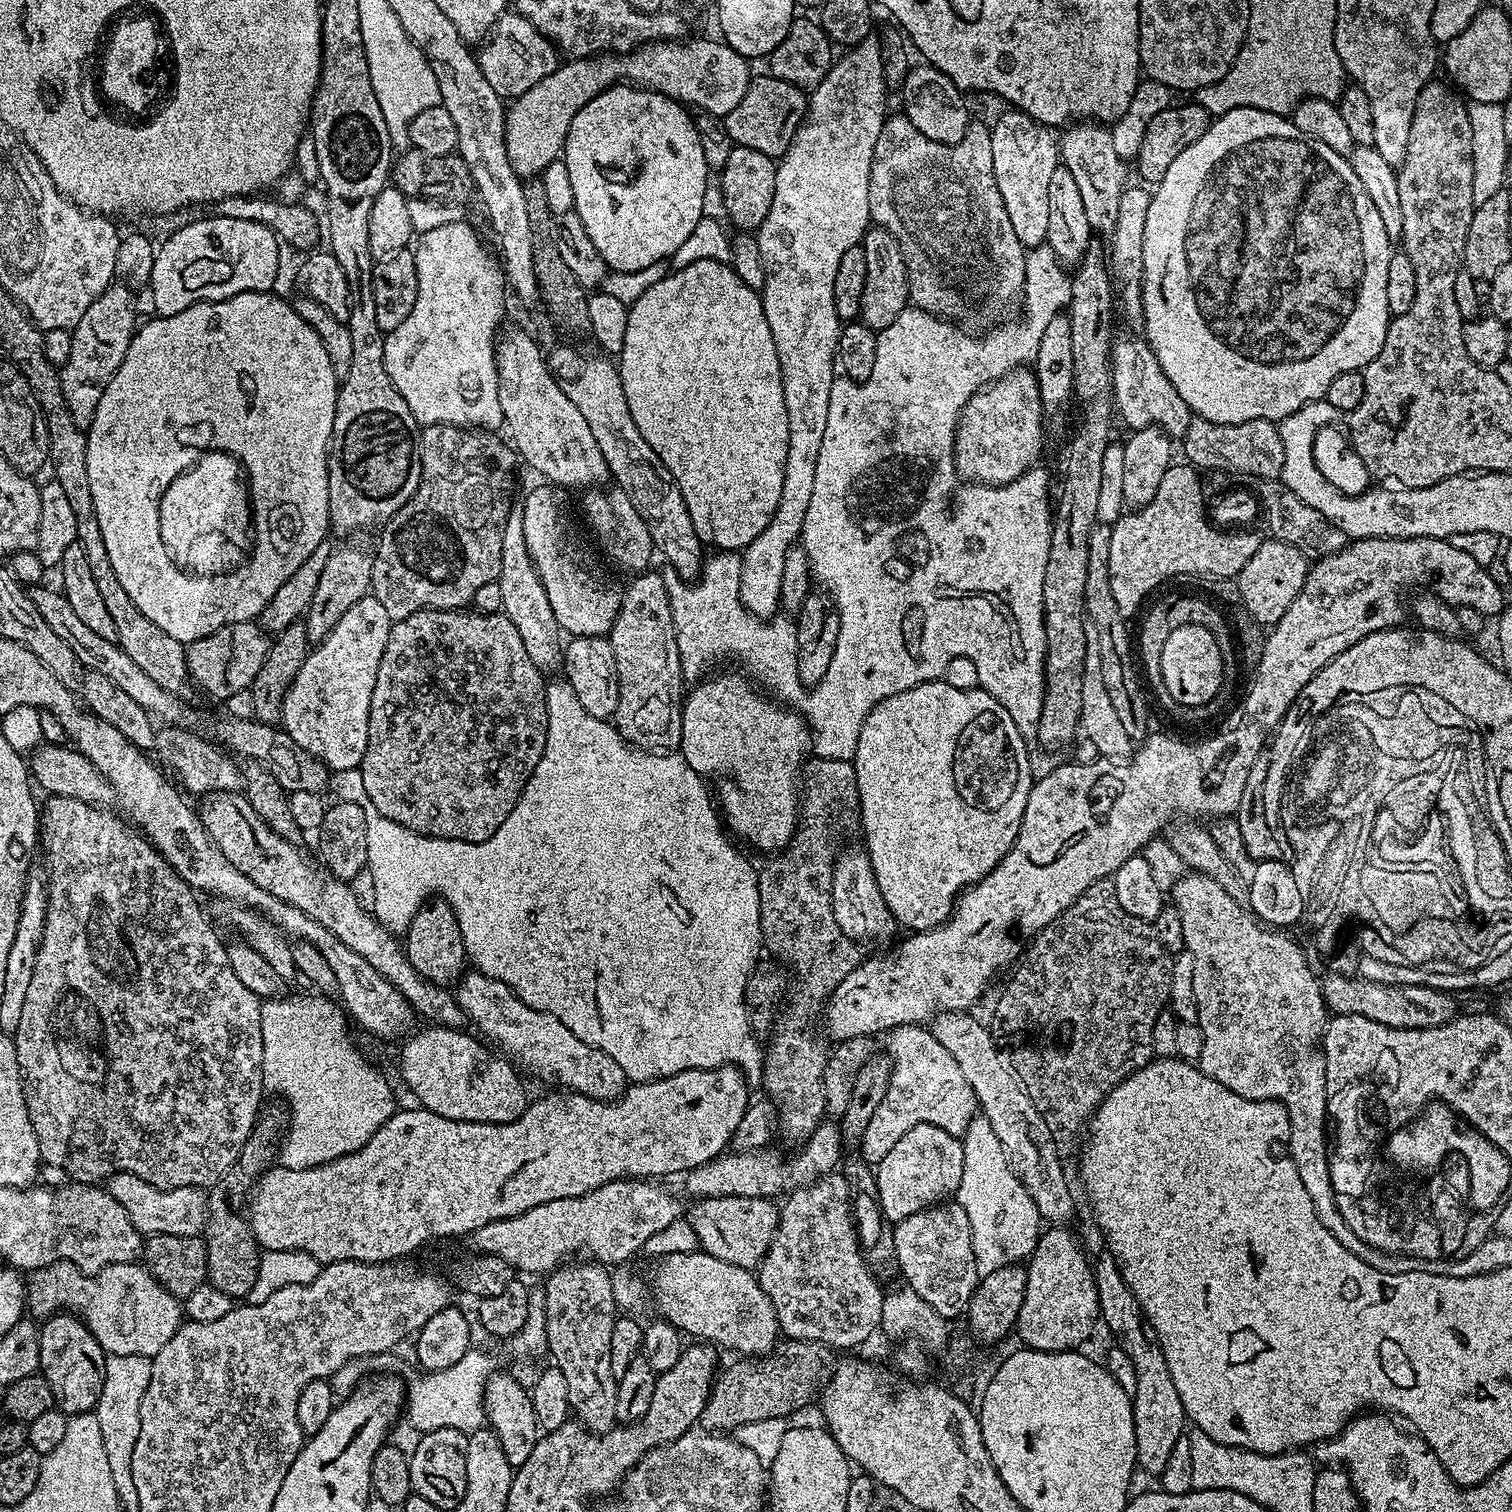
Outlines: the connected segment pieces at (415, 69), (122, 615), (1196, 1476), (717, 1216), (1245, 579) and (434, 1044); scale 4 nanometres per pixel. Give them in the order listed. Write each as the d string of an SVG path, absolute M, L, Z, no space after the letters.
M389 20L384 28L380 23L374 22L370 28L371 30L362 30L361 40L367 58L371 88L384 114L404 114L404 118L409 120L431 109L428 107L434 100L436 102L434 71L420 46L414 44L396 22Z
M97 554L91 557L92 573L96 575L96 585L102 594L102 602L106 604L106 611L110 618L114 620L114 630L116 631L115 642L120 645L121 650L130 656L135 663L147 675L152 678L158 686L162 686L166 691L172 693L183 693L184 683L189 683L188 675L188 653L185 645L179 640L170 638L158 626L143 616L139 610L130 602L128 595L122 590L115 574L113 573L108 557Z
M1199 1430L1193 1431L1189 1435L1189 1440L1190 1455L1193 1458L1193 1489L1237 1492L1249 1501L1253 1500L1254 1503L1260 1504L1260 1508L1264 1510L1282 1496L1282 1472L1278 1474L1278 1470L1274 1470L1274 1462L1286 1462L1288 1452L1281 1452L1279 1456L1251 1452L1245 1448L1236 1448L1233 1444L1224 1444L1221 1440L1210 1438Z
M723 1196L706 1198L687 1209L686 1220L694 1230L699 1247L722 1262L759 1269L764 1255L776 1237L780 1226L780 1208L771 1199L762 1196Z
M1271 538L1261 542L1258 550L1254 550L1246 566L1242 566L1240 575L1234 580L1237 590L1240 591L1240 598L1250 614L1249 617L1253 621L1274 620L1276 616L1282 615L1288 600L1302 590L1309 567L1309 561L1288 544Z
M443 1026L431 1027L409 1035L403 1041L404 1049L400 1052L400 1072L404 1075L405 1082L412 1087L413 1094L420 1099L417 1101L431 1112L437 1112L451 1120L475 1120L478 1124L505 1123L509 1115L508 1103L525 1103L524 1088L520 1085L519 1078L514 1073L492 1064L491 1054L474 1037L467 1036L467 1031Z

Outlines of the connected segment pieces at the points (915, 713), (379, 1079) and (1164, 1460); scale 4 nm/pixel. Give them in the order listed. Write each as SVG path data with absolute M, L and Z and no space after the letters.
M927 680L901 692L894 692L890 698L878 702L874 710L865 718L858 734L858 746L854 763L856 766L856 795L862 825L862 840L866 845L869 862L872 863L878 890L882 890L881 901L892 911L892 919L897 925L908 927L912 932L924 932L927 928L937 928L952 915L956 897L970 884L982 879L1006 854L1014 844L1014 838L1022 824L1022 814L1026 810L1026 798L1034 783L1032 764L1028 761L1025 737L1020 735L1014 718L1004 709L1001 701L995 700L989 692L979 686L949 684L947 680Z
M265 999L262 1010L262 1066L264 1082L277 1092L290 1109L290 1123L284 1143L280 1145L279 1163L285 1168L313 1168L357 1152L398 1110L396 1096L388 1080L364 1061L364 1056L348 1037L349 1017L335 999L284 1000Z
M1111 1254L1103 1255L1094 1260L1102 1324L1120 1339L1120 1348L1128 1355L1128 1360L1132 1363L1132 1372L1136 1375L1136 1389L1133 1387L1130 1392L1134 1414L1136 1462L1141 1469L1161 1474L1168 1468L1175 1443L1186 1432L1182 1398L1178 1398L1174 1378L1170 1378L1170 1364L1162 1354L1156 1332L1144 1317L1138 1298L1132 1293L1130 1286L1126 1286L1126 1278L1122 1278L1122 1270L1116 1265L1116 1259Z

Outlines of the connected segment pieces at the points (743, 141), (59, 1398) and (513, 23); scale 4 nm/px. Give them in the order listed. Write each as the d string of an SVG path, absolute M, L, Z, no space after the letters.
M771 74L763 75L757 80L756 77L749 79L742 102L738 102L738 106L734 106L734 110L730 110L730 114L723 117L722 124L733 145L750 147L764 155L779 158L792 144L794 134L806 115L806 96L790 82Z
M57 1314L43 1321L40 1328L40 1372L52 1388L59 1411L79 1414L95 1409L104 1385L105 1359L104 1347L81 1317Z
M505 14L491 29L492 41L478 53L481 75L501 98L521 96L530 86L534 86L543 76L557 67L557 49L547 36L543 36L533 24L519 14Z

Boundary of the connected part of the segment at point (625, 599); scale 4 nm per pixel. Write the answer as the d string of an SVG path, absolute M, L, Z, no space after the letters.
M645 570L633 575L632 580L620 592L620 609L612 623L612 629L606 634L608 645L614 654L614 666L618 678L618 698L614 717L615 731L622 740L628 741L634 748L641 748L645 754L658 752L671 753L680 747L680 710L682 691L680 692L680 641L678 639L678 620L672 610L668 597L668 584L658 573Z

